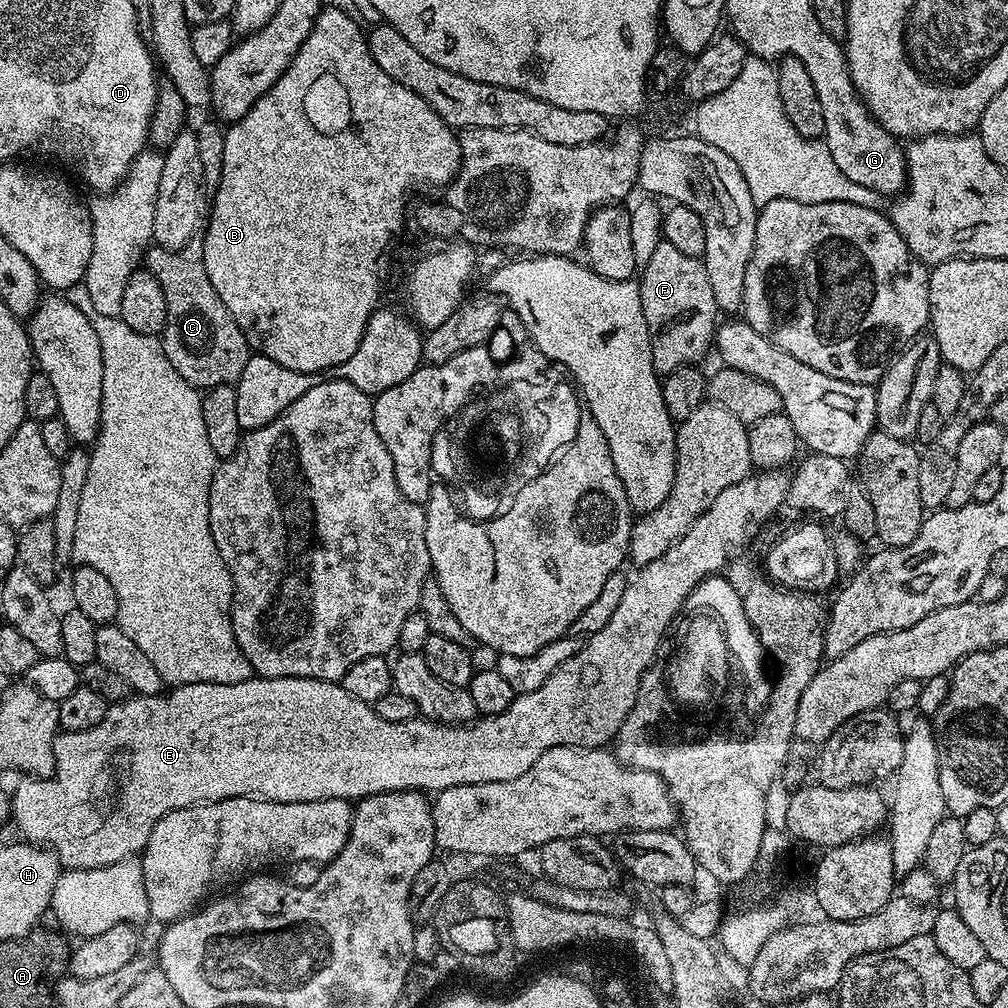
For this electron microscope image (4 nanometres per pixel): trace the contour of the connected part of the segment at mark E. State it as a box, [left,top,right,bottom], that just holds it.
[11,470,789,869]

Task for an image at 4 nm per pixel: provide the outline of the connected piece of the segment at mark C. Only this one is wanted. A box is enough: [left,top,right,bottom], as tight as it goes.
[146,239,250,390]

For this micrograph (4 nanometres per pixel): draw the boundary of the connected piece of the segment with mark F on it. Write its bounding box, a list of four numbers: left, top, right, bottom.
[638,242,718,374]

